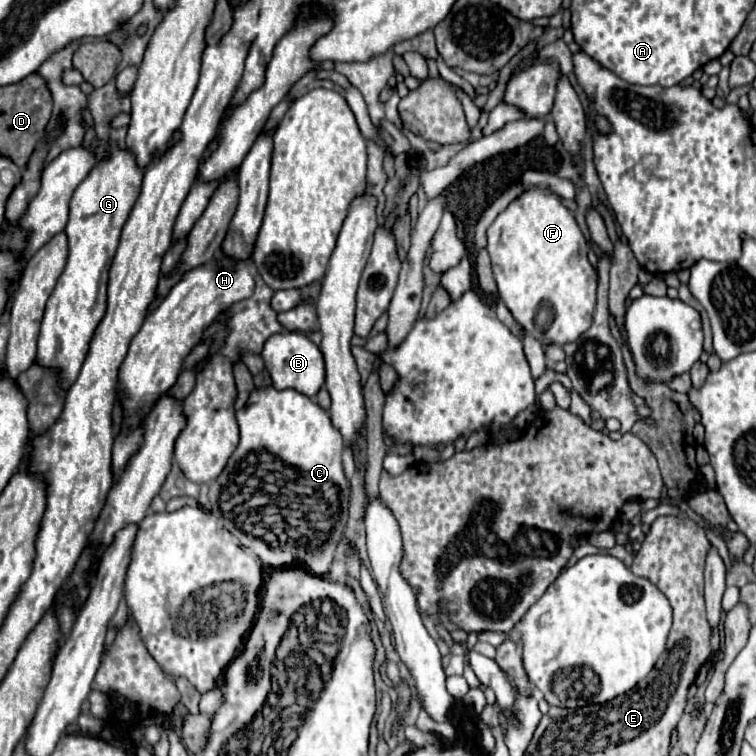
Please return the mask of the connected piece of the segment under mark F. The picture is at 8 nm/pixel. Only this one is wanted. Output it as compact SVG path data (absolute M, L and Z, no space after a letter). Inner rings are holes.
M531 185L517 199L513 199L505 211L487 229L487 251L493 263L493 275L499 287L499 297L505 301L513 317L541 343L573 343L591 327L597 295L597 271L587 261L587 239L581 233L573 213L563 205L563 199L549 187ZM541 305L551 307L551 321L537 323Z

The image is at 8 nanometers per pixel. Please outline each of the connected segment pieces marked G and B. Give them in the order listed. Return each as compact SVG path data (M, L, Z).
M105 147L99 149L97 165L75 189L71 199L69 223L65 227L69 239L69 259L47 301L39 333L37 361L43 367L59 369L61 385L65 389L69 389L77 379L77 371L81 371L85 351L89 349L89 339L93 337L97 323L101 323L101 315L105 315L105 271L109 271L121 229L133 209L133 203L137 201L145 173L145 169L139 169L133 155L125 149L111 147L111 159L103 159Z
M291 331L291 333L277 333L273 335L261 353L265 367L273 379L275 389L295 389L307 397L315 397L317 391L325 383L325 363L323 363L323 353L319 347L303 333Z

